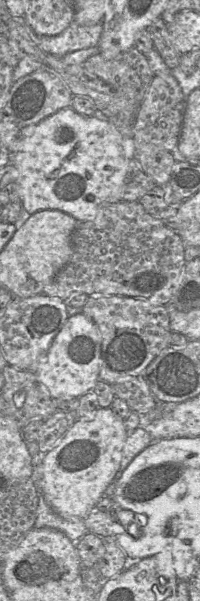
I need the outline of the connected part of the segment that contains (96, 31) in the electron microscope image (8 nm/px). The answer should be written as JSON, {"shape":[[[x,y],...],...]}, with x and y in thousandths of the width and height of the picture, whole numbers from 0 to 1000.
{"shape":[[[360,35],[300,57],[190,60],[195,78],[230,88],[310,95],[350,87],[445,78],[485,78],[515,50],[510,37],[455,43],[410,43]]]}

